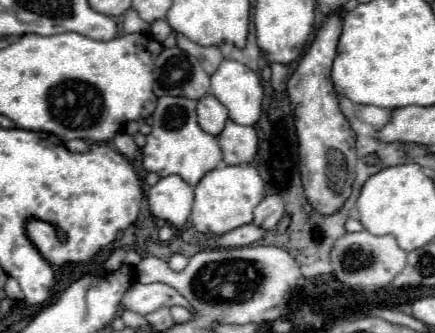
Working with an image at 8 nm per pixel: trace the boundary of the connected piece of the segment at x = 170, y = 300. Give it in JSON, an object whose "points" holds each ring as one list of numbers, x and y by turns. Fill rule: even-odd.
{"points":[[134,284,132,290,128,290,122,298,122,306,138,312,138,314,150,314,162,306,174,306,180,304,184,308,190,308,186,298,176,292,172,286,168,284]]}

